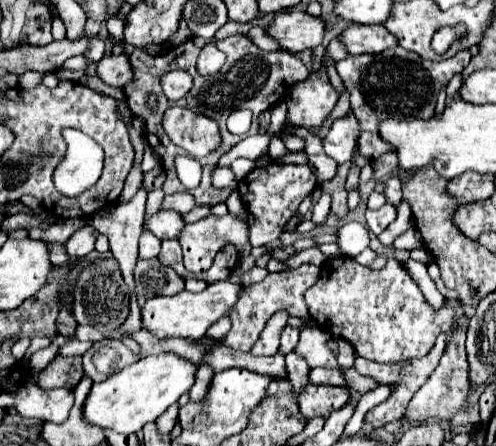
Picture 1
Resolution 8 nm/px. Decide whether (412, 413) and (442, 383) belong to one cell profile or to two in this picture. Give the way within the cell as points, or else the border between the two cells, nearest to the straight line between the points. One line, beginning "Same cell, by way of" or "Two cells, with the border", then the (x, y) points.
Same cell, by way of (424, 398)

